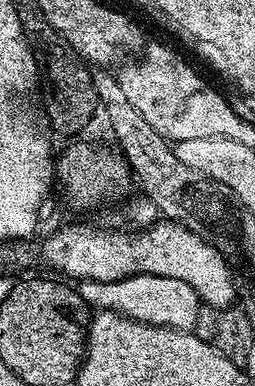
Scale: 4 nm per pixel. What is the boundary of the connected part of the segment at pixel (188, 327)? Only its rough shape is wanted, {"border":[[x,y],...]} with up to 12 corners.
{"border":[[174,277],[84,281],[89,308],[192,331],[202,304]]}

